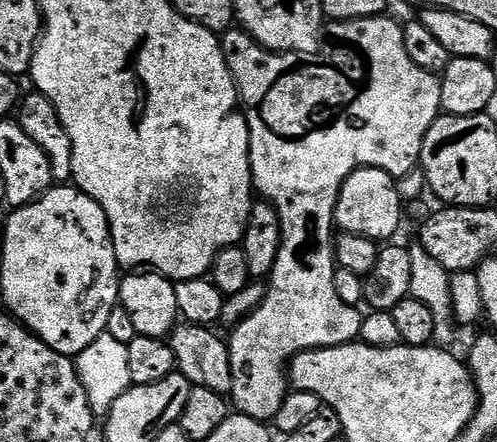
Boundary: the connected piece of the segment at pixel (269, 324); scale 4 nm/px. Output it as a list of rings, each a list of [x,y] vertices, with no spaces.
[[[388,17],[363,18],[353,22],[335,23],[331,27],[333,29],[332,35],[329,38],[327,35],[326,45],[315,54],[281,54],[274,50],[268,50],[259,42],[255,42],[247,30],[243,28],[229,29],[222,38],[224,59],[230,68],[232,79],[236,82],[236,89],[240,91],[242,109],[248,120],[248,139],[250,140],[248,155],[252,165],[252,184],[255,193],[261,199],[271,202],[282,220],[282,244],[278,252],[278,260],[270,275],[270,281],[267,283],[268,295],[264,297],[259,308],[245,322],[240,322],[234,327],[231,331],[232,338],[227,339],[230,364],[234,372],[234,384],[230,395],[231,405],[234,407],[235,413],[245,414],[265,424],[275,423],[282,404],[288,398],[290,379],[286,367],[296,355],[307,350],[321,350],[327,346],[345,346],[347,342],[355,342],[360,337],[360,329],[364,323],[361,311],[350,304],[342,304],[342,300],[338,300],[338,292],[334,288],[334,276],[338,269],[338,263],[332,230],[334,231],[336,205],[338,204],[338,196],[342,192],[342,184],[361,166],[385,170],[391,178],[403,180],[412,169],[415,171],[419,167],[420,153],[422,152],[422,144],[426,140],[426,132],[430,132],[434,120],[442,113],[440,78],[418,68],[418,64],[414,64],[414,60],[410,60],[410,55],[406,52],[403,25]]]

